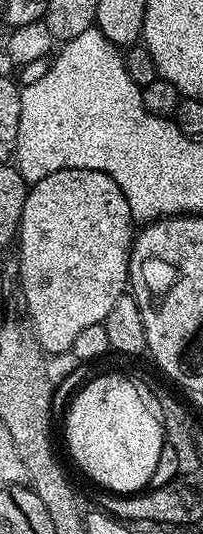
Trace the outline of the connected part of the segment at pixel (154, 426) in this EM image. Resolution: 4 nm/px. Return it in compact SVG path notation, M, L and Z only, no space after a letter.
M110 375L93 379L71 400L65 418L67 449L97 484L104 485L104 490L130 495L150 486L165 434L156 410L148 405L129 378Z

